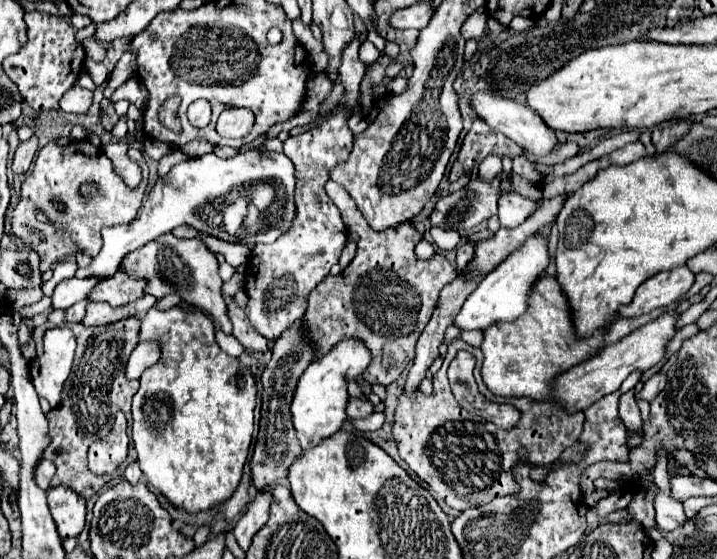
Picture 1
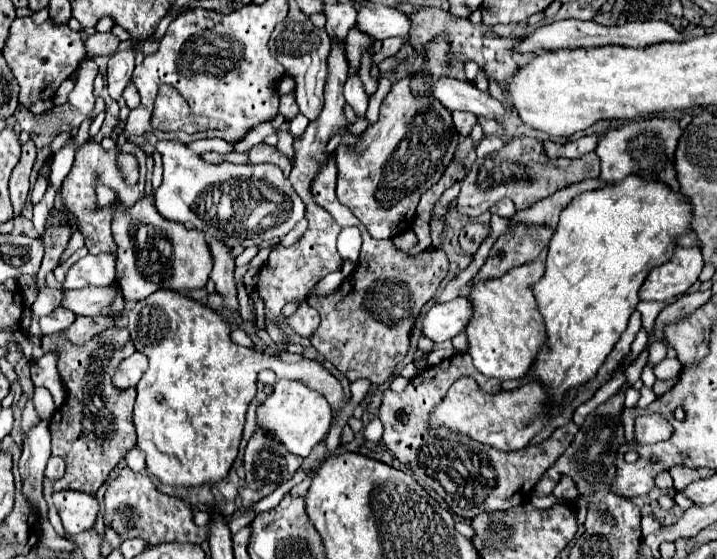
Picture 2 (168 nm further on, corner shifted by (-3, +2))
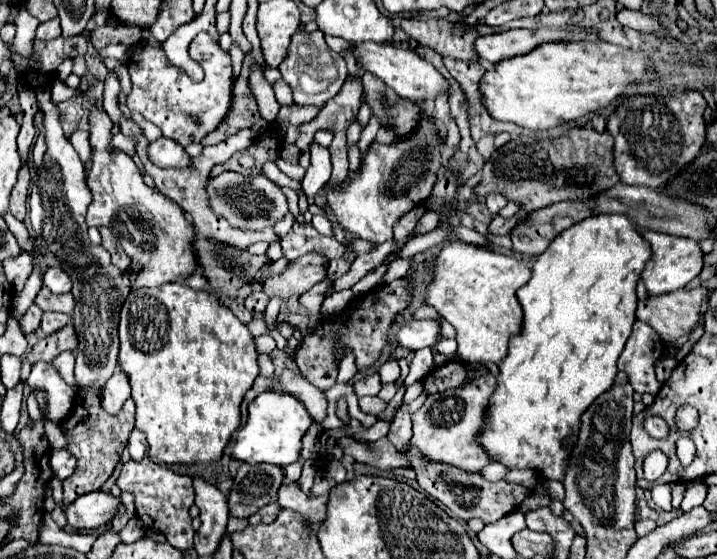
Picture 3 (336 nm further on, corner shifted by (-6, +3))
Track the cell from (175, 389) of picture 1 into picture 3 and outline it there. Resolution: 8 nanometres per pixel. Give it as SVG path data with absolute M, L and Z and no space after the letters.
M182 282L166 284L158 288L148 290L132 290L128 298L122 304L120 310L120 354L118 354L118 366L124 374L128 374L128 382L132 386L132 400L136 402L136 426L144 430L148 436L148 454L154 456L158 462L174 464L174 462L218 462L222 458L222 450L226 448L230 434L240 426L240 402L246 394L246 390L252 386L254 378L258 376L258 362L256 362L256 350L254 350L254 338L246 324L242 324L228 306L224 306L214 294L206 290L192 290Z

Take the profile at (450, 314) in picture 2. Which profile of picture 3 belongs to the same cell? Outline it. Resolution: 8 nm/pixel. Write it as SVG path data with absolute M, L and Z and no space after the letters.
M408 320L396 334L396 344L398 348L416 352L420 348L434 346L438 338L440 338L438 320Z

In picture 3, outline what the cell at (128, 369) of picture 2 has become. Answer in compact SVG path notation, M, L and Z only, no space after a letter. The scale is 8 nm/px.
M122 370L114 372L112 378L108 380L106 386L106 398L102 398L102 408L110 414L110 416L118 416L122 404L130 398L130 386L128 386L128 378Z

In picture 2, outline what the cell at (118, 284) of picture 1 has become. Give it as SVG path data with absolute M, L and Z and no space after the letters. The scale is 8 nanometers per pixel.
M117 285L73 289L67 291L63 307L75 311L75 315L99 315L103 309L113 305L117 291L121 291Z

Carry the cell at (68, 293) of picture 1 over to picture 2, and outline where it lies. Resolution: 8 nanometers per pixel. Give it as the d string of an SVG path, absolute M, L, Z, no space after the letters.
M43 289L43 291L39 291L35 303L31 305L33 315L37 315L37 317L49 315L53 309L61 307L63 297L65 297L65 289Z

